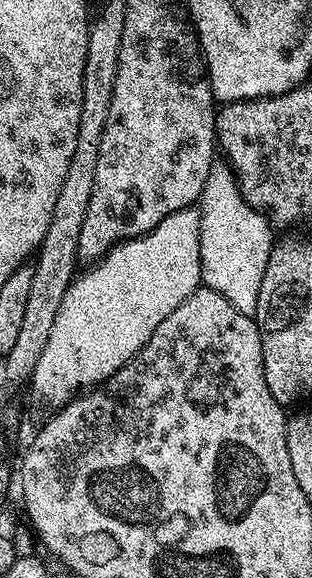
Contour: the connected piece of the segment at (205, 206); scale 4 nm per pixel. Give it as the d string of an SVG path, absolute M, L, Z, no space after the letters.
M216 164L205 180L197 209L200 216L200 276L202 285L225 296L242 314L254 315L257 296L261 296L261 279L273 245L272 223L261 210L255 210L243 198L230 166Z

